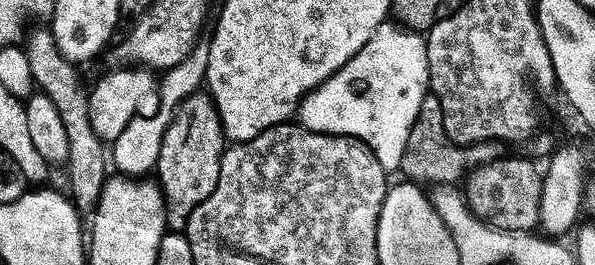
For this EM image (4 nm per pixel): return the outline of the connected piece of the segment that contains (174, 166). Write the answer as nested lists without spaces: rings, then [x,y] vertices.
[[[197,92],[176,109],[170,128],[160,145],[160,156],[154,169],[160,173],[158,185],[164,193],[167,213],[186,220],[218,188],[222,160],[226,149],[224,126],[216,105],[207,93]]]

